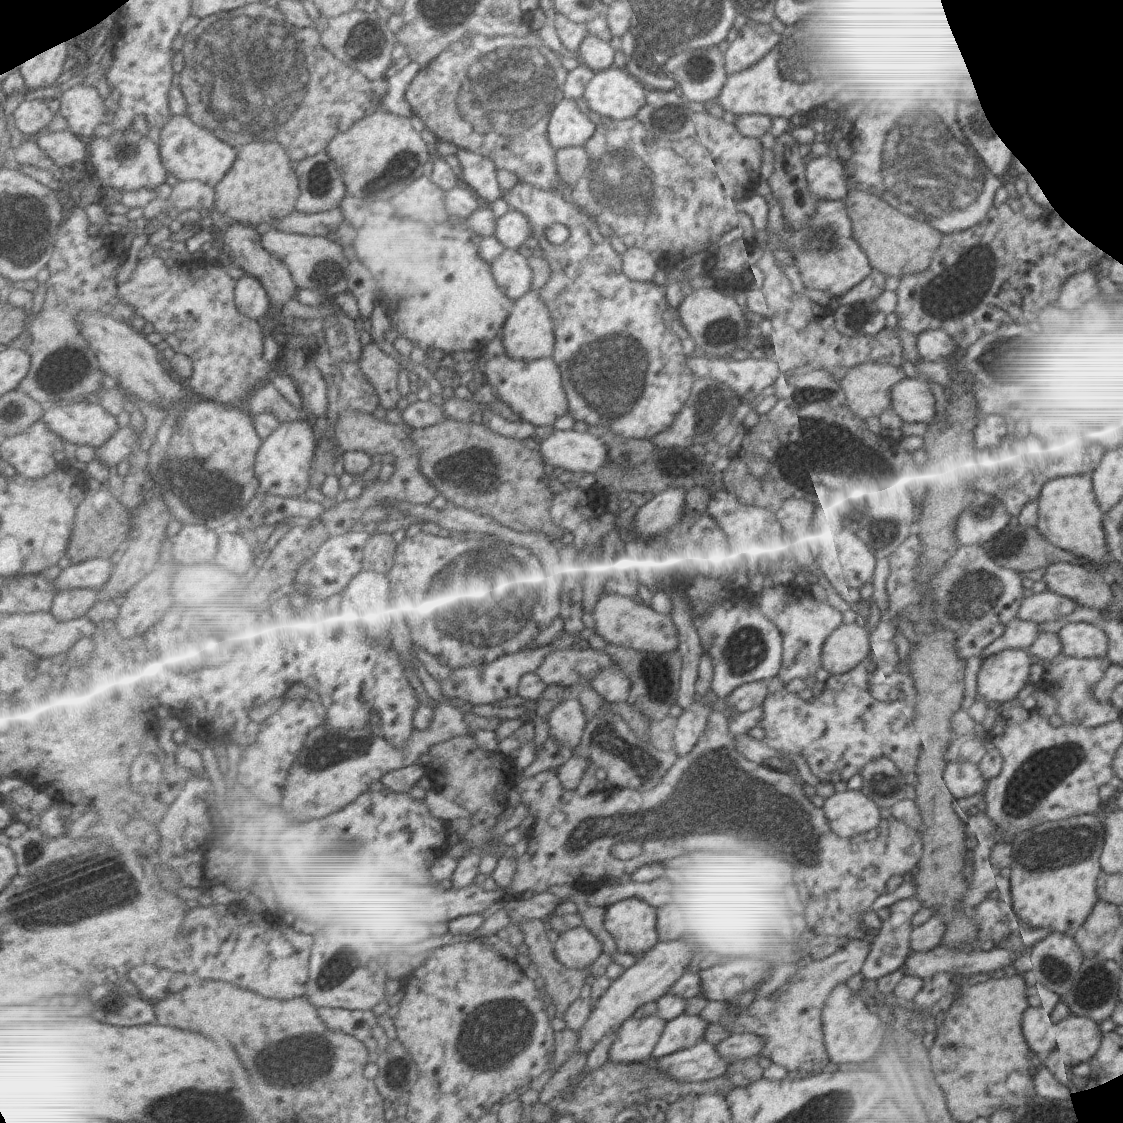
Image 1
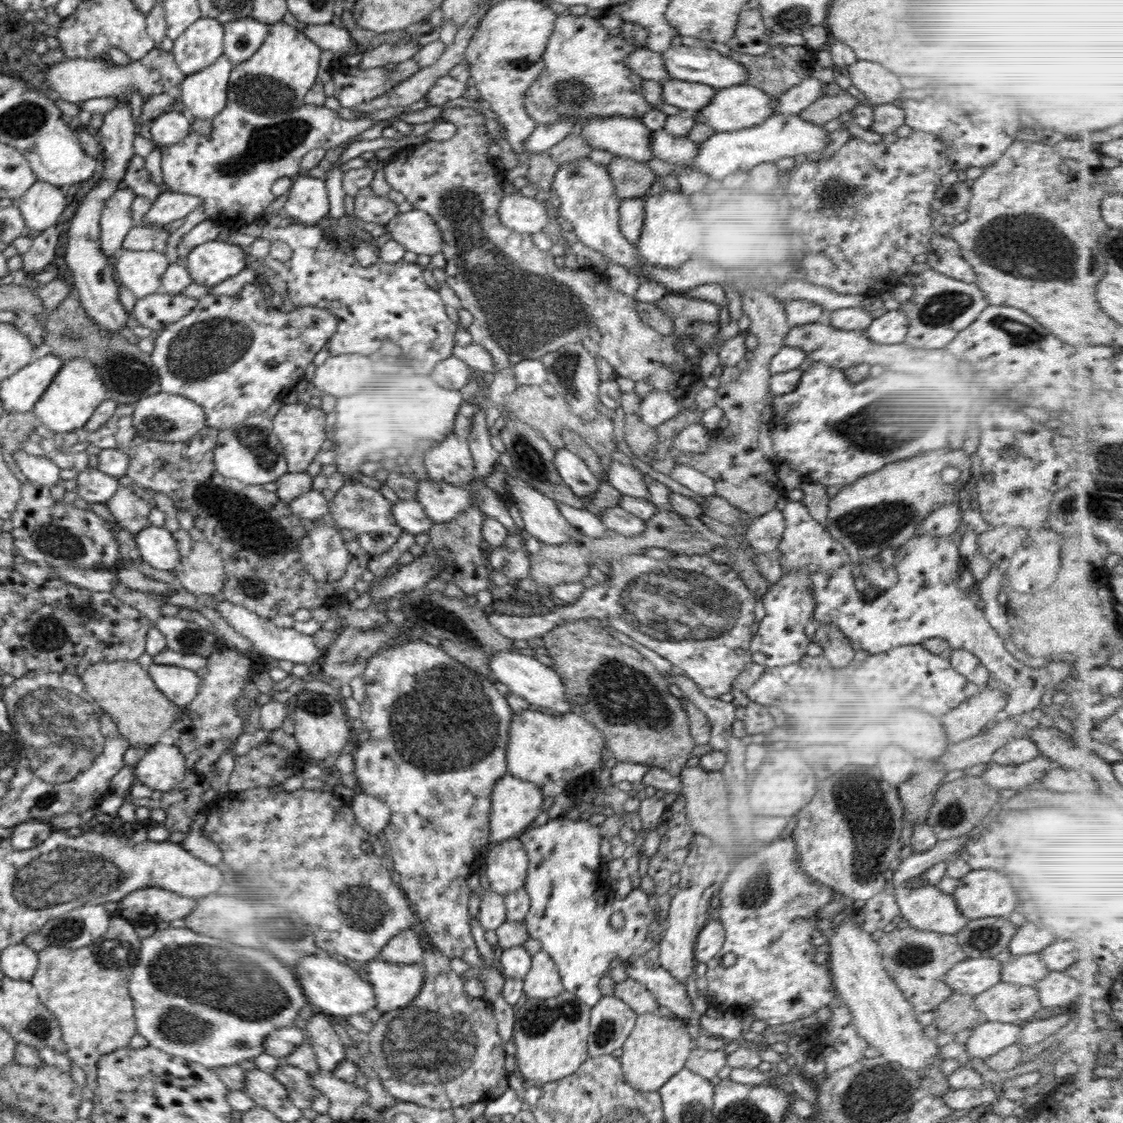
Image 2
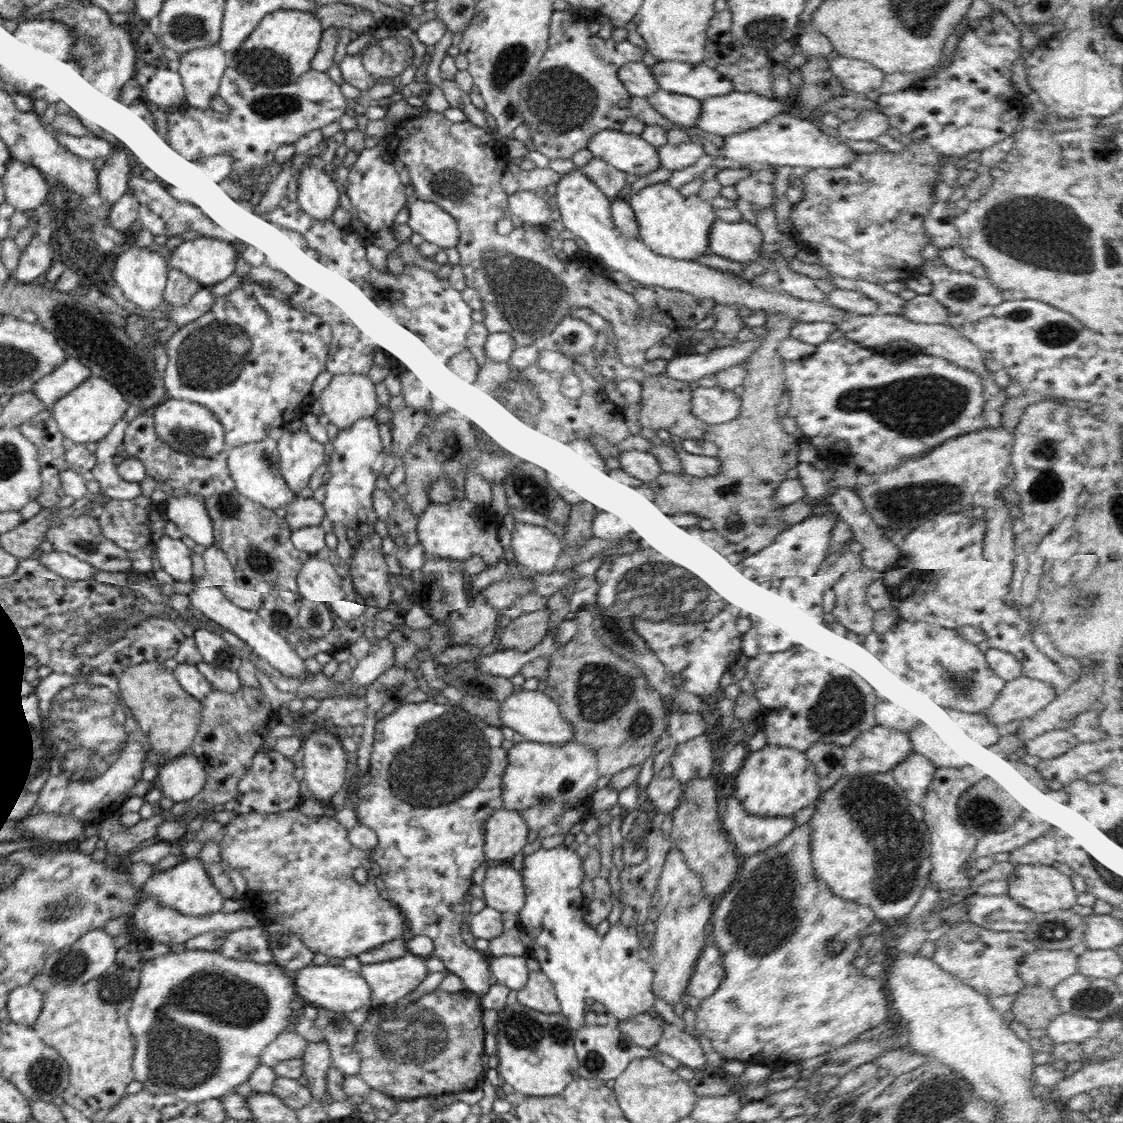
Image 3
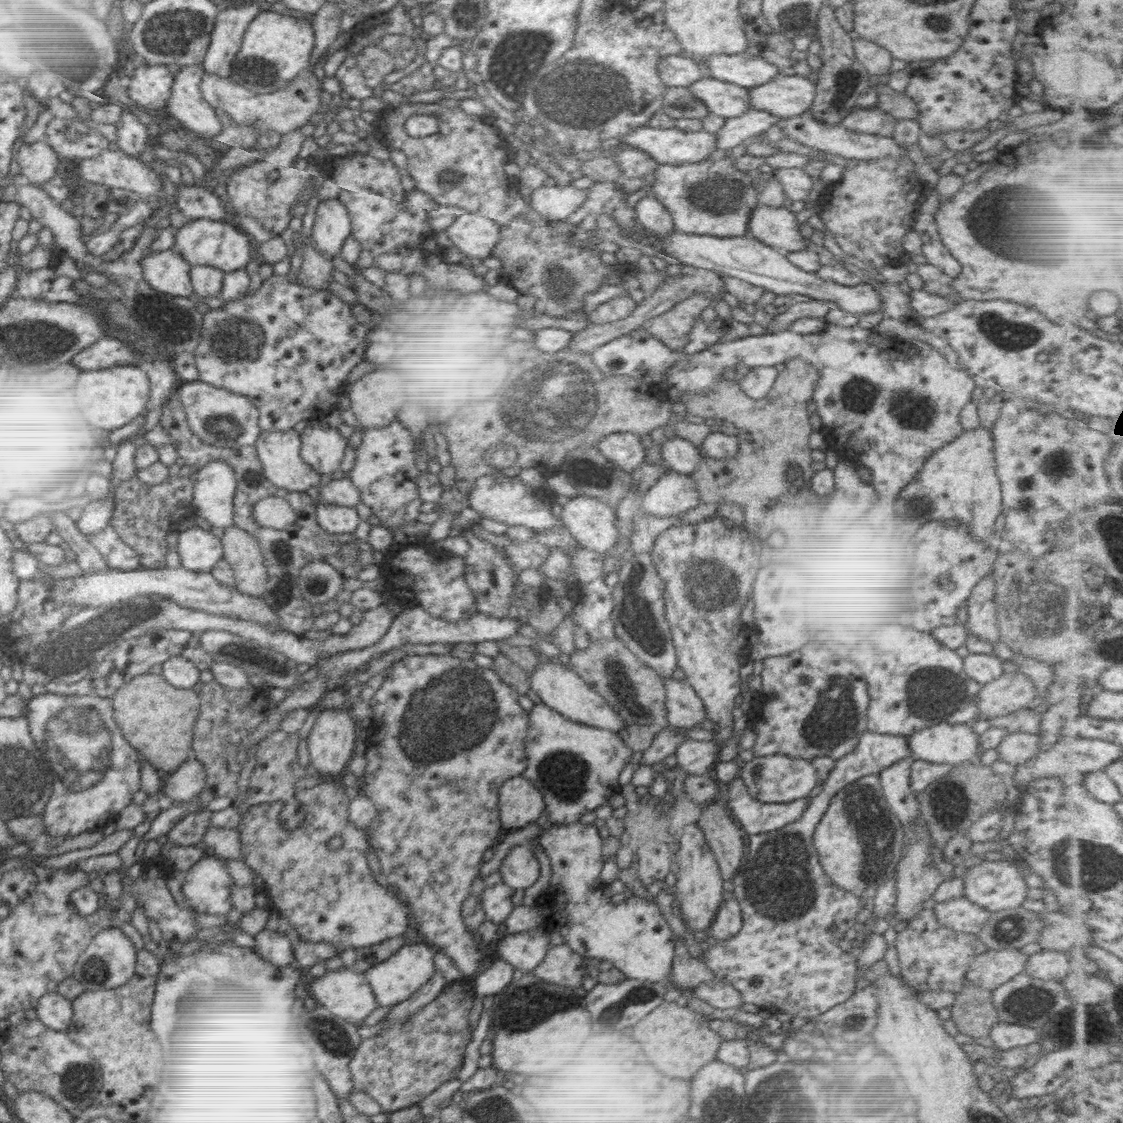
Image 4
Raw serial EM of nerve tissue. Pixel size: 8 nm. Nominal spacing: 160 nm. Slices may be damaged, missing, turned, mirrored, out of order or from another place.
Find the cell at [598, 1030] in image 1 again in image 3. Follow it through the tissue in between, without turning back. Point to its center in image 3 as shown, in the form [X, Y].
[788, 141]

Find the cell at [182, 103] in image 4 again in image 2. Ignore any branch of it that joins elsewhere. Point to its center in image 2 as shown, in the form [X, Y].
[204, 94]

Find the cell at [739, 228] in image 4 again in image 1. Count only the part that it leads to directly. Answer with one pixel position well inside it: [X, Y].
[631, 922]

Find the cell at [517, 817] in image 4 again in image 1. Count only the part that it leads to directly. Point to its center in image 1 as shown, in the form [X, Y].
[528, 334]

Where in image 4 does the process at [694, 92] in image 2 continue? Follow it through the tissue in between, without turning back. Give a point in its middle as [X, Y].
[725, 100]

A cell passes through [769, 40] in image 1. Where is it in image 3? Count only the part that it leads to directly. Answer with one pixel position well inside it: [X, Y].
[162, 925]

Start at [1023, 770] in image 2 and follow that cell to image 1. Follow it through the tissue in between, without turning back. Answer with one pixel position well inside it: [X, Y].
[93, 573]

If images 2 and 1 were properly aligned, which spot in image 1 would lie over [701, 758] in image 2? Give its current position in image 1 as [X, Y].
[373, 456]

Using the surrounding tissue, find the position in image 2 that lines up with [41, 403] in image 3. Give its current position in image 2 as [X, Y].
[27, 397]

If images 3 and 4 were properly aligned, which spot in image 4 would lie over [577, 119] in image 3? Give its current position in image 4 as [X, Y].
[593, 108]

